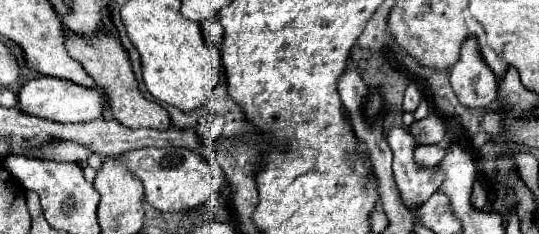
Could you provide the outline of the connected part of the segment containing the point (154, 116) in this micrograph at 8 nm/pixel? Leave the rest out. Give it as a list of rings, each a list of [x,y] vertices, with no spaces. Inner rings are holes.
[[[66,33],[66,49],[70,53],[72,59],[78,59],[82,63],[82,67],[88,71],[88,75],[96,81],[96,85],[106,93],[108,105],[110,105],[110,113],[116,121],[120,121],[122,125],[130,127],[130,129],[140,129],[140,127],[150,127],[150,129],[170,129],[170,115],[168,111],[154,103],[148,101],[140,89],[138,89],[138,81],[134,77],[132,65],[130,65],[130,57],[126,53],[126,49],[122,47],[120,41],[116,41],[110,33],[100,33],[96,35],[92,41],[84,41],[78,39],[76,33]]]

